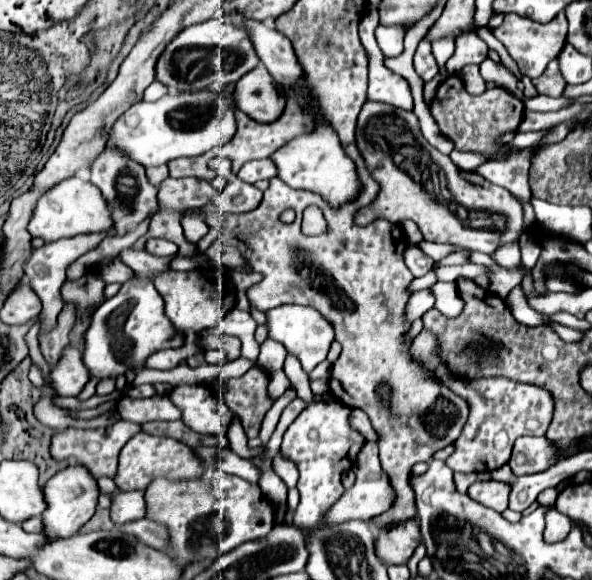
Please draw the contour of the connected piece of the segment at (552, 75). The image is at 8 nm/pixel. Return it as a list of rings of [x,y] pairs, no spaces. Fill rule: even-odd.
[[[558,58],[548,64],[548,74],[542,74],[540,80],[534,80],[534,86],[538,90],[556,90],[558,94],[562,94],[566,83],[562,82],[562,76],[558,74]]]

